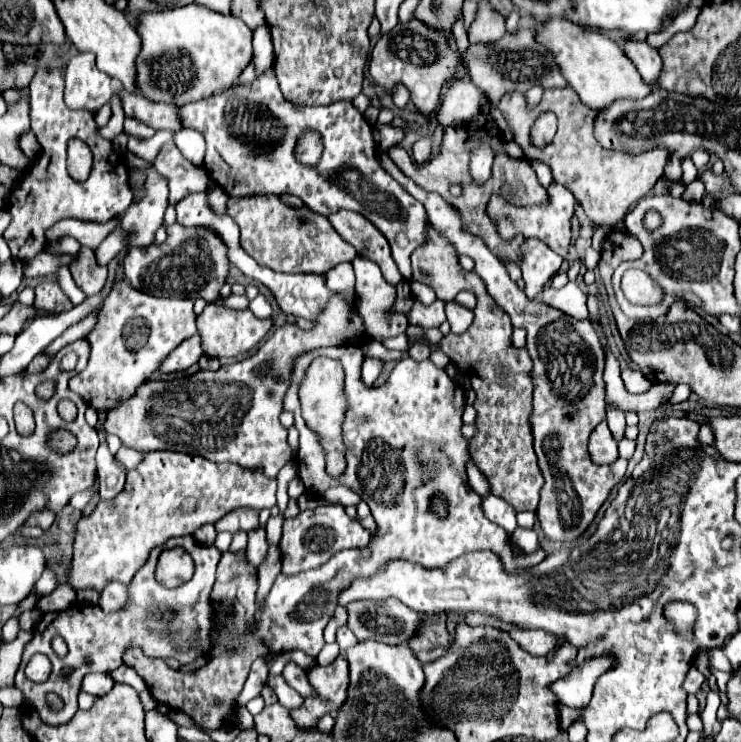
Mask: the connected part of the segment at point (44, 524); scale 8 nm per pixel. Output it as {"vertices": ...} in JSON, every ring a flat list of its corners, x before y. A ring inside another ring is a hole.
{"vertices":[[41,509,41,511,35,511,27,521,25,525,36,525,41,529,49,529,55,521,56,514,50,509]]}

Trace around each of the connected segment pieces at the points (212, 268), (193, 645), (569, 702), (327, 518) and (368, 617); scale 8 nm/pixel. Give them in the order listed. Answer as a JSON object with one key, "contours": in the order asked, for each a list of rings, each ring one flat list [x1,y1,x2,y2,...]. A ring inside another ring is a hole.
{"contours":[[[173,223,167,227,167,241,163,245,129,249,123,259,123,269,129,285,141,293,177,299,201,297,209,303,219,297,219,287,225,283,229,271,229,259,225,259,225,245,213,231]],[[181,535,175,537,175,541,195,559,195,575,191,581,183,583,181,587,167,589,155,581,153,571,157,565,157,557,161,553,161,547,157,547,151,551,147,563,135,573,135,577,127,585,129,601,119,611,105,613,97,605,77,603,65,611,57,611,43,617,39,631,33,633,31,641,25,645,21,665,15,675,15,685,23,691,25,699,31,699,33,707,39,711,45,723,59,725,69,721,77,711,77,695,81,689,81,679,87,673,111,673,113,669,123,665,123,655,127,649,139,647,147,657,157,657,157,659,167,659,169,649,173,649,171,655,181,665,193,663,197,657,207,657,211,653,213,649,211,619,215,611,209,595,213,589,215,569,221,559,221,551,213,545,197,543,193,535,185,535,185,537],[53,635,61,635,69,647,69,653,63,659,59,659,49,645],[35,653,45,653,51,661,51,675,49,681,45,683,33,683,25,679,23,671],[47,693,57,693,63,699,63,709,53,711,51,705,47,703]],[[605,653,601,657,595,657,587,661,583,667,577,667,569,679,561,679,555,683,555,695,557,699,573,709,583,709,591,701,591,691,595,681,613,665,613,653]],[[319,505,313,511,303,511,293,519,285,519,279,541,283,573,293,575,323,565,333,553,343,549,363,549,371,541,371,533,357,521,349,519,343,505]],[[393,597,383,601,353,601,347,605,347,627,359,641,373,639,385,645,401,645,409,639,409,635,413,635,417,623,421,623,421,615]]]}

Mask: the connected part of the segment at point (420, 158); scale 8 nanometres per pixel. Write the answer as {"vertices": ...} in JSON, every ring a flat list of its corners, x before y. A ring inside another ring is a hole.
{"vertices":[[432,137,421,138,418,141,414,143,412,151,415,151,415,159,417,159,416,162,418,164,423,164,430,159,429,157,431,156]]}

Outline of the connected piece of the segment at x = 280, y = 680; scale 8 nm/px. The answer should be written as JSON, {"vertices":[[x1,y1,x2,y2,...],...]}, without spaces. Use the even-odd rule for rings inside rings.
{"vertices":[[269,673,269,679,267,679,267,685,275,691,279,703,287,709,295,709,303,703,303,699,288,686,283,676,273,676]]}

